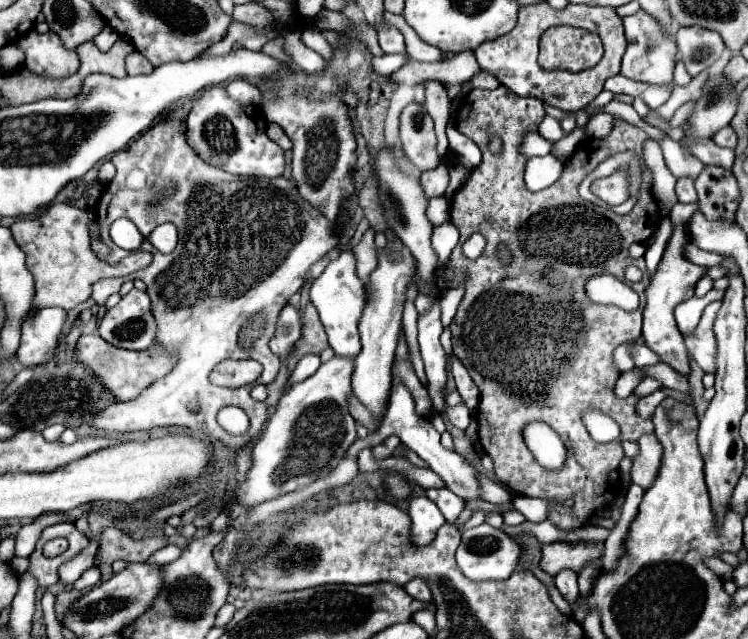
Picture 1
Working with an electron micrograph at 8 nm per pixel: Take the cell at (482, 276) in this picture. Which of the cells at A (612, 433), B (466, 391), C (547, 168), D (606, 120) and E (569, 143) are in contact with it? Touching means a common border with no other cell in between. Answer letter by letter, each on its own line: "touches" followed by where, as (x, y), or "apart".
A: touches (603, 413)
B: touches (470, 378)
C: touches (543, 188)
D: touches (604, 135)
E: touches (577, 146)

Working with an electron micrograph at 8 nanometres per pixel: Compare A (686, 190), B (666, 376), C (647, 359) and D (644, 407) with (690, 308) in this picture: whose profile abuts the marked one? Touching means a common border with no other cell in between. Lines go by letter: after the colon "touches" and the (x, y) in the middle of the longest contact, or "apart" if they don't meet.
A: apart
B: apart
C: apart
D: apart

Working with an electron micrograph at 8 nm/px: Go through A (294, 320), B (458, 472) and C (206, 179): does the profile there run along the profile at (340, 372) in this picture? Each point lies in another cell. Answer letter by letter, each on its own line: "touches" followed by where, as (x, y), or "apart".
A: apart
B: touches (349, 446)
C: touches (262, 429)

